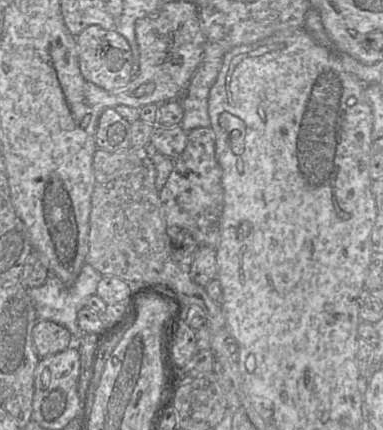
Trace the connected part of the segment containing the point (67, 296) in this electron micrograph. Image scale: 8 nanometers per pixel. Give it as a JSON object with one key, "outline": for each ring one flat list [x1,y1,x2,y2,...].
{"outline":[[85,264,73,285,67,286,58,278,48,275,42,286,35,288,26,288,29,298,31,299,38,320,47,320,55,322,65,327,75,340,82,338,84,332,78,325,78,311,84,307,89,297,95,295,98,282,103,275,97,272,92,266]]}

